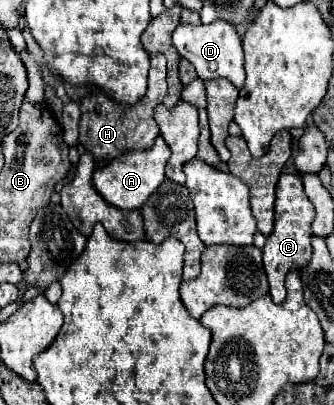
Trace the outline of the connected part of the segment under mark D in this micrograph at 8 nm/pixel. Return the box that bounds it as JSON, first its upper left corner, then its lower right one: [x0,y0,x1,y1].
[172,20,244,88]

